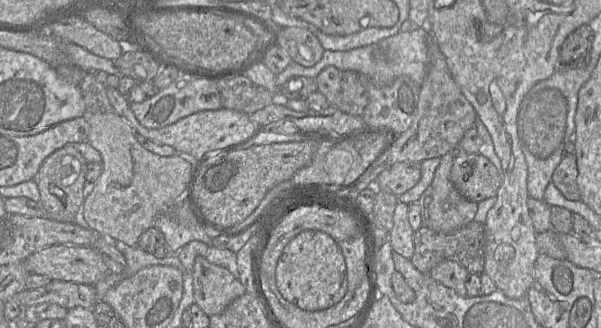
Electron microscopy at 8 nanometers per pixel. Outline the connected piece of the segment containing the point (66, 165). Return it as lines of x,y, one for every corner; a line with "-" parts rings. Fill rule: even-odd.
75,143
66,144
43,161
34,179
39,188
41,203
49,219
66,223
74,222
88,227
81,216
81,207
89,185
85,180
87,165
88,162
76,149

